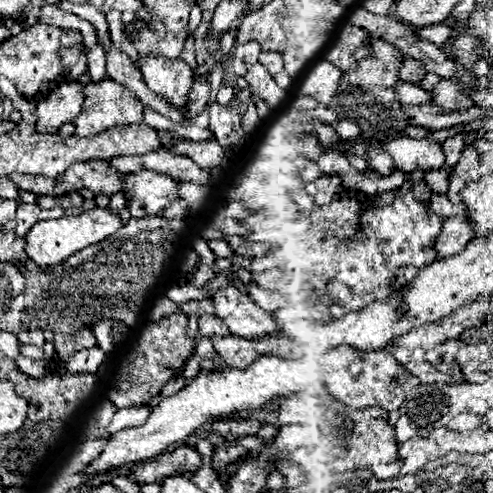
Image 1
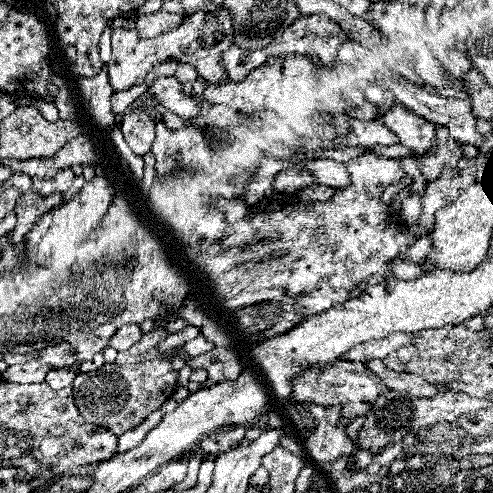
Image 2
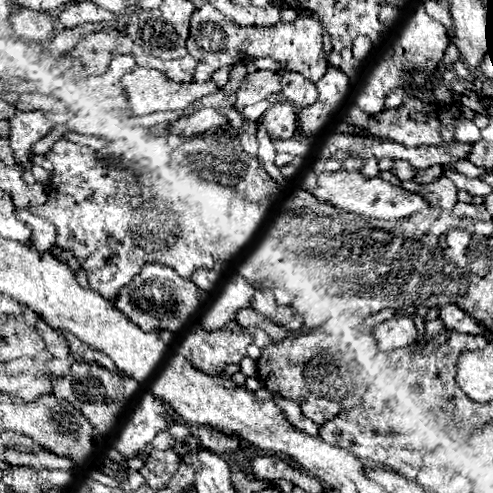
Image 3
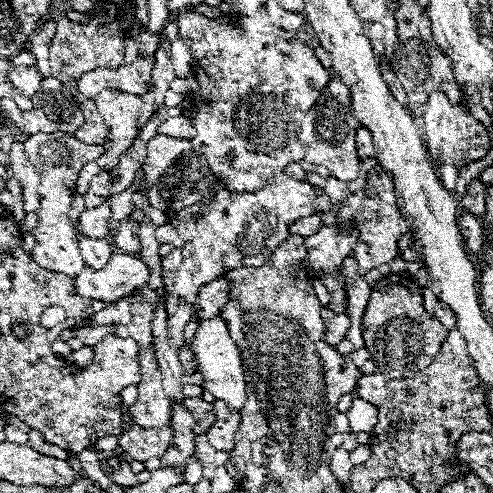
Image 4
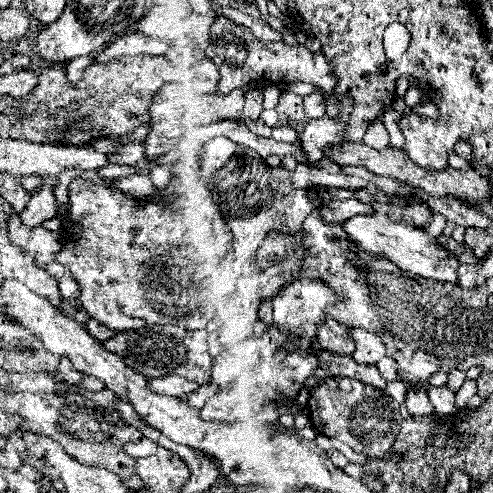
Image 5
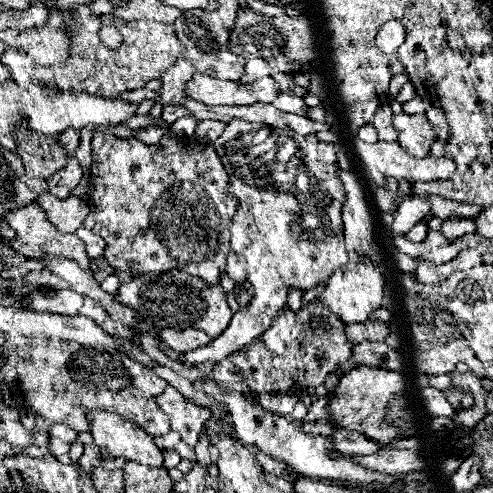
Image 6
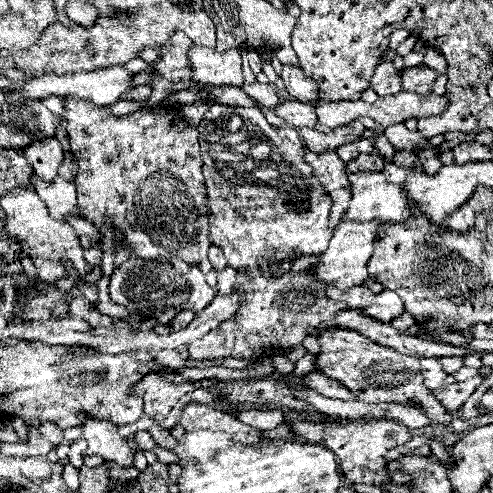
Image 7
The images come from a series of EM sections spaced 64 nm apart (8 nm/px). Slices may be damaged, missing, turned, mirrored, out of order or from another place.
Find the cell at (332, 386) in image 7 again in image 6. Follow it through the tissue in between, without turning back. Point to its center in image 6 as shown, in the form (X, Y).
(359, 446)

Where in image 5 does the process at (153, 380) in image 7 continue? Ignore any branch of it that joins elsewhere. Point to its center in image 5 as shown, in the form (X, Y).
(164, 473)

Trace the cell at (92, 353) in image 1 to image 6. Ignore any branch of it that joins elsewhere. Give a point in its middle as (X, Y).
(438, 407)

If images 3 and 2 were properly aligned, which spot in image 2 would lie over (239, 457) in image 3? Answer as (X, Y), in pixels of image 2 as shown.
(200, 461)

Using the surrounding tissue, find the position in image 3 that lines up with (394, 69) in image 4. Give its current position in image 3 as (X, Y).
(97, 368)

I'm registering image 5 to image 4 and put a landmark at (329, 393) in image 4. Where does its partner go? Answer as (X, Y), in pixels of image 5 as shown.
(429, 359)

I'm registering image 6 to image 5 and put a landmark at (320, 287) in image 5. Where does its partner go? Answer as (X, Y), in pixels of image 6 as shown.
(355, 277)

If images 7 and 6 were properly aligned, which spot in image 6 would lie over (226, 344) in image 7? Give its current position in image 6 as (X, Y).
(245, 370)

